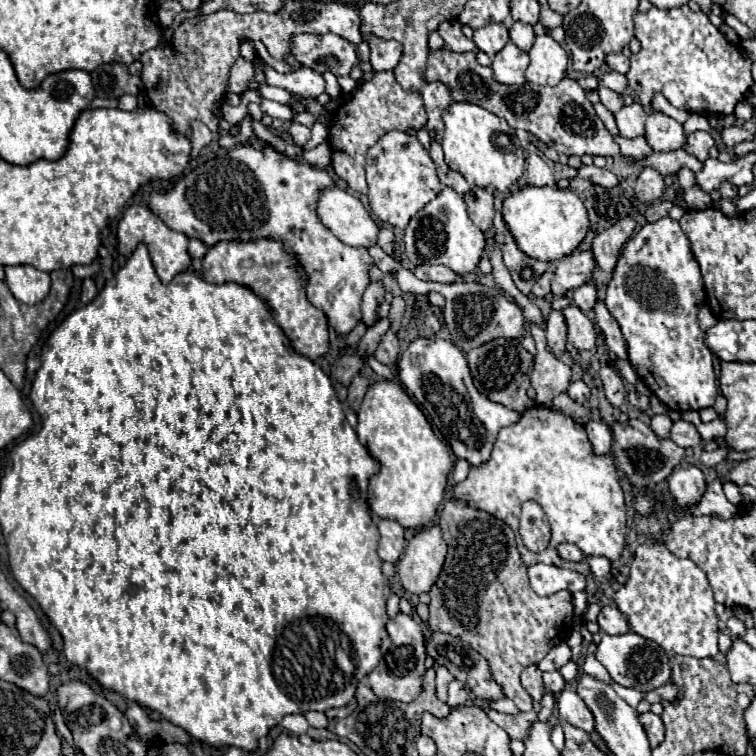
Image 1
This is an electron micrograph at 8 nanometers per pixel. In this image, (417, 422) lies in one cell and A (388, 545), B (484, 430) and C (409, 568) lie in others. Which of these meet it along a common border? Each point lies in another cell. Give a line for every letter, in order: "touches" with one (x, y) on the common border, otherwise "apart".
A: touches (393, 519)
B: touches (427, 418)
C: touches (422, 527)

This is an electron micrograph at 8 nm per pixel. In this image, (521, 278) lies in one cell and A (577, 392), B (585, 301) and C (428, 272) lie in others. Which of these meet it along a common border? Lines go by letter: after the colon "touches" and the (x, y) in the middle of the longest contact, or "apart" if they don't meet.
A: apart
B: apart
C: apart

